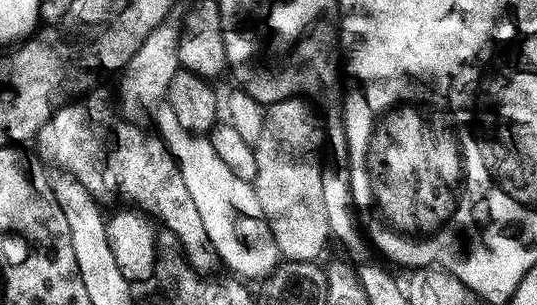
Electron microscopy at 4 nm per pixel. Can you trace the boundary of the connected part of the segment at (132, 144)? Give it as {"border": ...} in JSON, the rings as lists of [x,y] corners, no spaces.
{"border":[[[89,98],[70,100],[55,109],[50,119],[37,132],[36,143],[38,142],[39,152],[60,165],[58,167],[71,174],[77,182],[84,184],[84,188],[88,188],[88,192],[98,199],[99,203],[107,204],[106,202],[123,198],[126,201],[123,203],[133,204],[152,215],[159,223],[162,221],[167,226],[165,229],[174,234],[182,245],[182,253],[190,261],[191,268],[199,272],[217,271],[214,269],[219,269],[220,266],[218,254],[208,240],[208,232],[204,232],[204,220],[200,220],[200,211],[196,209],[196,203],[184,184],[184,176],[180,176],[180,168],[162,143],[161,137],[154,132],[149,134],[148,131],[118,118],[108,99]]]}

